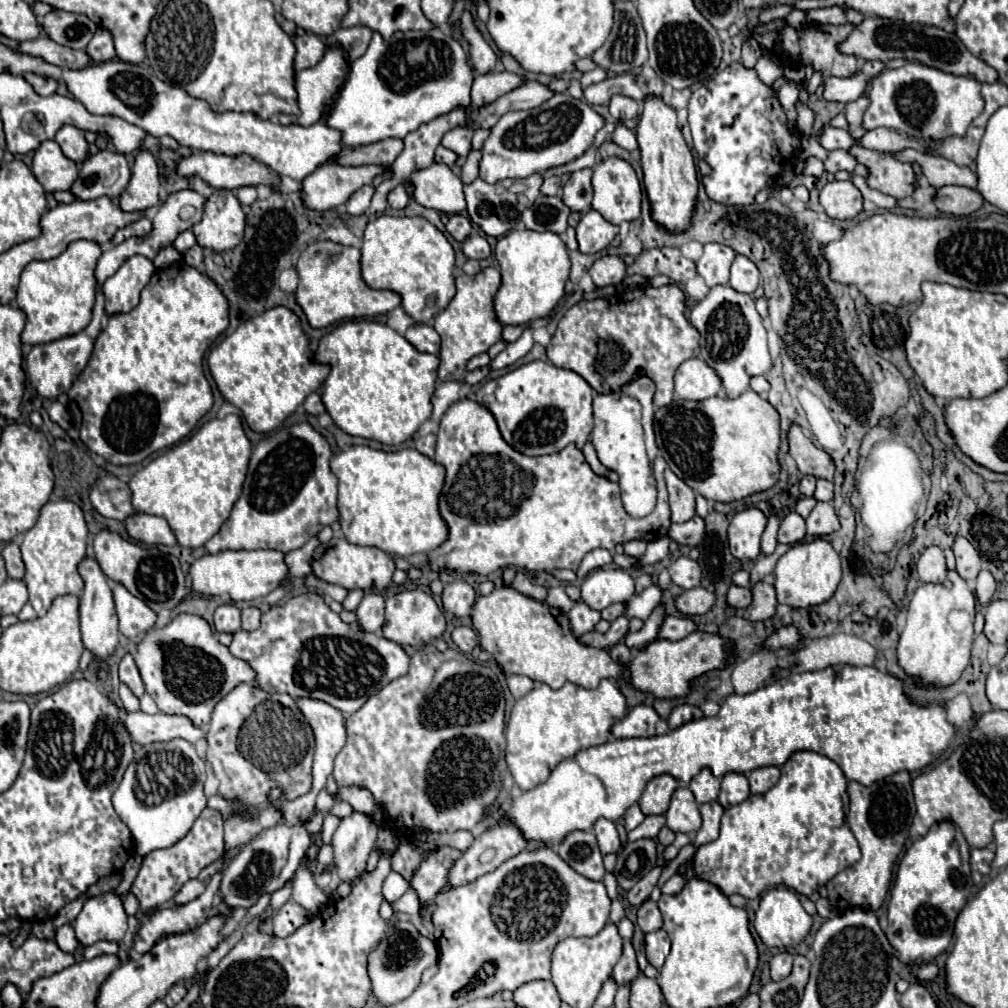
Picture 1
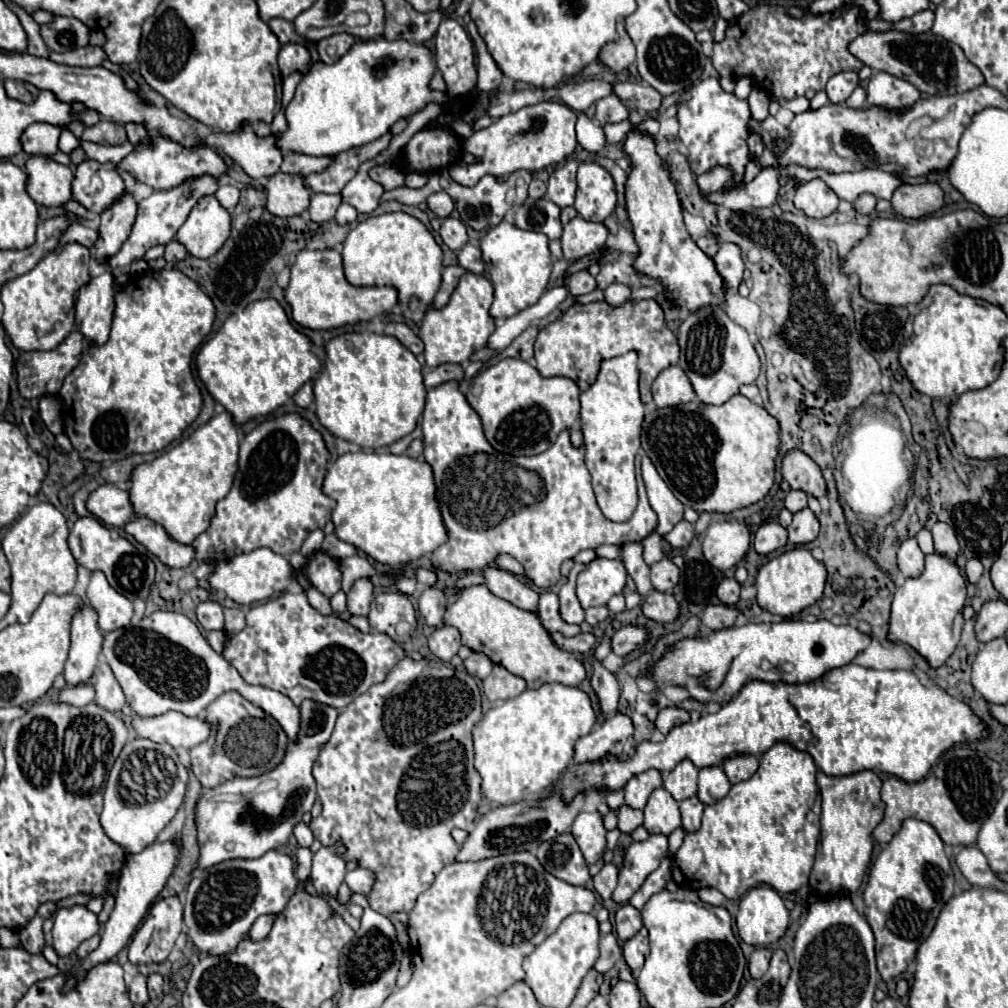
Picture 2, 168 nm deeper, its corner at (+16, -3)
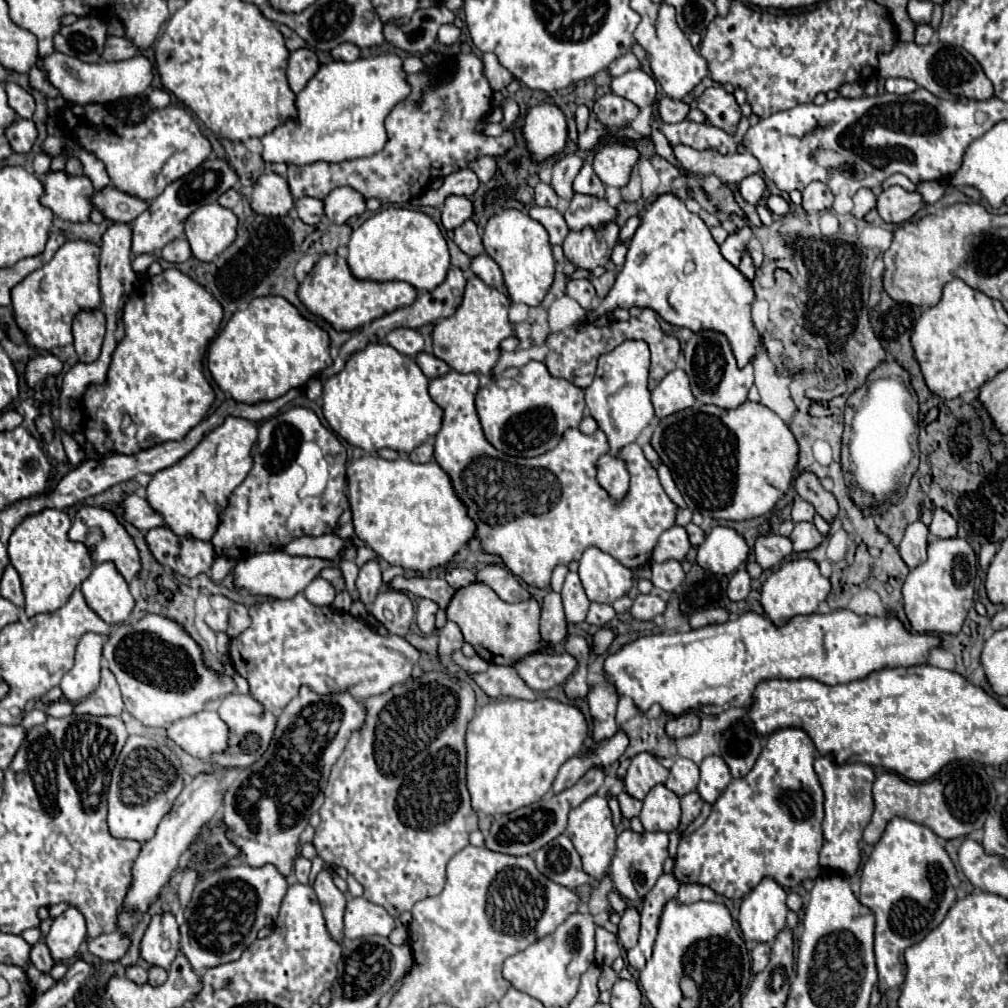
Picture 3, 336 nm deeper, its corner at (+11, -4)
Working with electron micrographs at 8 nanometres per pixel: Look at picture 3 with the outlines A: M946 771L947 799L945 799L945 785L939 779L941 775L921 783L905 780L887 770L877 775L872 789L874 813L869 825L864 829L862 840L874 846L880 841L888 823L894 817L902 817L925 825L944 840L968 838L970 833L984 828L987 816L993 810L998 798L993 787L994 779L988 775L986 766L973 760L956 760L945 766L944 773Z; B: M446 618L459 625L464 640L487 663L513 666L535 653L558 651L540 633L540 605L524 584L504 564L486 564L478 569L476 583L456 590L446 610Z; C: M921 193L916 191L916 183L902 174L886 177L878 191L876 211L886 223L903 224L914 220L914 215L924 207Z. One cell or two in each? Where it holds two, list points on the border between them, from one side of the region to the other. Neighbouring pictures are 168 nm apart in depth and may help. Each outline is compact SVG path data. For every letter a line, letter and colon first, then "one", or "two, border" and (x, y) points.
A: one
B: two, border (476, 582), (487, 584), (507, 602), (518, 602), (532, 598)
C: two, border (880, 190), (891, 185), (899, 185), (910, 191), (915, 190)

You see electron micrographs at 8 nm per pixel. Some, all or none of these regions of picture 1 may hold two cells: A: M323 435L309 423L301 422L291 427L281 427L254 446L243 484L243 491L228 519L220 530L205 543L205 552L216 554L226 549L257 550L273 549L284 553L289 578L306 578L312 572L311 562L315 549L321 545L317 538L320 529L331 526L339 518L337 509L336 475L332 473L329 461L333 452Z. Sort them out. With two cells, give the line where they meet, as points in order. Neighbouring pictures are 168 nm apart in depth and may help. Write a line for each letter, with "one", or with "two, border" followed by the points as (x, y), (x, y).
A: two, border (316, 537), (310, 537), (298, 548), (292, 548), (284, 553)

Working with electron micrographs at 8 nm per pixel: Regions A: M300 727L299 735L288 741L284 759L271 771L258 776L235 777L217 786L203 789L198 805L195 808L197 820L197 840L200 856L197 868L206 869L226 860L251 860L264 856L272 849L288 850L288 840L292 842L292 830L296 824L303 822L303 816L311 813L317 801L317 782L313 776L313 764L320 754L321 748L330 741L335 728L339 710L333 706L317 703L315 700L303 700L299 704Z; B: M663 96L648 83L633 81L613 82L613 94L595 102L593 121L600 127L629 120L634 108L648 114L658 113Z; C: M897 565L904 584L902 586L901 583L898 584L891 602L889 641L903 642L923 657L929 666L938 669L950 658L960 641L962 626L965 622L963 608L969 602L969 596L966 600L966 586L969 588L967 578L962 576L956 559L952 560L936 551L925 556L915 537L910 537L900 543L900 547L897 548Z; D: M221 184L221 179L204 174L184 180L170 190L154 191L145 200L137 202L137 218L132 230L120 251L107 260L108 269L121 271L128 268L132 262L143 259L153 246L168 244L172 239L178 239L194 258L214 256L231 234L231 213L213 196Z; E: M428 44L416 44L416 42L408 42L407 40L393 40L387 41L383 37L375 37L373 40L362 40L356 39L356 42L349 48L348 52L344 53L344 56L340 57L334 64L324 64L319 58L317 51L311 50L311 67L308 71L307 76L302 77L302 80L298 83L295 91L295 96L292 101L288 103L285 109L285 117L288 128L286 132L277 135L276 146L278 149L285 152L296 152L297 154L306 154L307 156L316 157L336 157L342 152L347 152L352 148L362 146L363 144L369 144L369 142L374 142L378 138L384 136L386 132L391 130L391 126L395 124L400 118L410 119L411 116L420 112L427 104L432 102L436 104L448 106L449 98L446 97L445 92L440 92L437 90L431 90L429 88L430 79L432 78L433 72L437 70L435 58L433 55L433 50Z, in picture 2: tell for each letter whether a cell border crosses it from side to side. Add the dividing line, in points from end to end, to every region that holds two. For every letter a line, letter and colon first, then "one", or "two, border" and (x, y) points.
A: one
B: two, border (613, 94), (623, 103), (631, 112)
C: two, border (925, 556), (923, 568), (919, 574), (903, 578)
D: two, border (212, 195), (203, 197), (187, 213), (187, 216), (177, 229), (175, 238)
E: one

